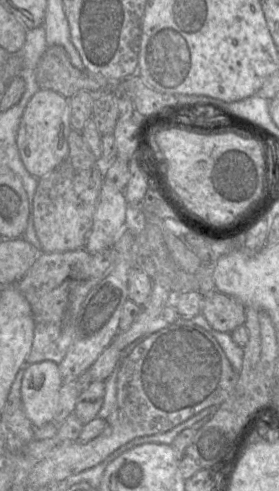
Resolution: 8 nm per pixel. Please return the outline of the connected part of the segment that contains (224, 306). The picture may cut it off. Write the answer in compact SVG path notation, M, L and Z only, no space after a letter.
M217 290L203 295L201 313L213 329L226 333L231 333L244 325L246 320L245 306L235 298Z

